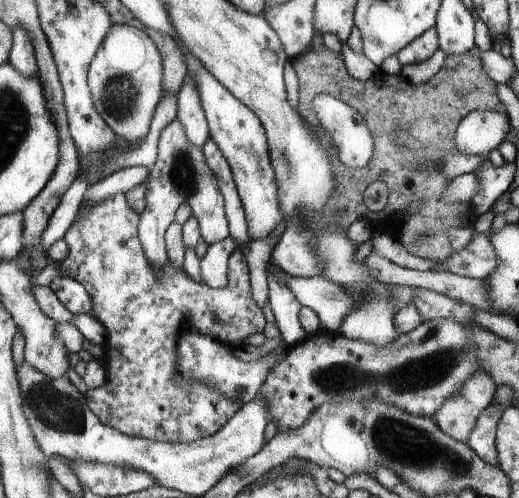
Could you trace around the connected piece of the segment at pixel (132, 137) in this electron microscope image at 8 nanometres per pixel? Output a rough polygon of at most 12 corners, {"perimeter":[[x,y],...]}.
{"perimeter":[[113,24],[89,70],[93,106],[135,148],[163,98],[163,58]]}

